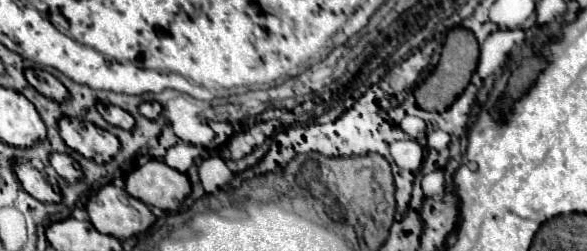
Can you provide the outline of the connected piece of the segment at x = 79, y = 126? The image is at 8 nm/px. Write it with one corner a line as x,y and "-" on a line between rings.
61,118
59,128
61,128
61,138
71,150
79,152
85,158
91,158
97,162
101,160
101,164
109,162
121,148
119,140
113,134
109,134
107,130
101,130
99,126
93,126
91,122

